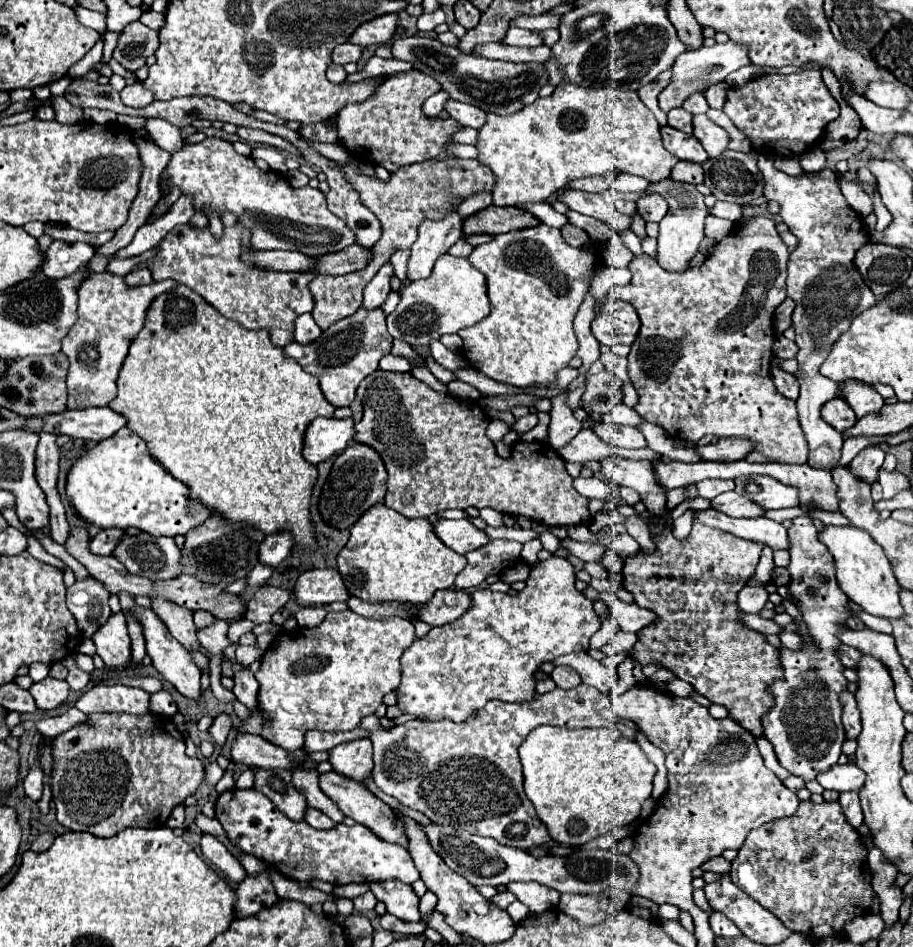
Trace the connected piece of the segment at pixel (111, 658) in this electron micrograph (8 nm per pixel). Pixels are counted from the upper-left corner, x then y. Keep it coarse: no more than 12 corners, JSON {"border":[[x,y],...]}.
{"border":[[125,614],[93,634],[97,656],[107,668],[127,668],[131,640]]}

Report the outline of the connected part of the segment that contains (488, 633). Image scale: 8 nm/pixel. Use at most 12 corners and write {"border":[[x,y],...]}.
{"border":[[559,556],[401,658],[397,706],[461,722],[587,650],[601,622]]}

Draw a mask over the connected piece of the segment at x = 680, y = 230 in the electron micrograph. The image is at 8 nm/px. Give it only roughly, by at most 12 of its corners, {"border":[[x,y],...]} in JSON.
{"border":[[651,182],[645,194],[667,200],[657,262],[689,268],[709,214],[693,184]]}

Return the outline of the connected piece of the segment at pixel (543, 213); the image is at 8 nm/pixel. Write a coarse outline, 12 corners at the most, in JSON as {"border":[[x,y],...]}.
{"border":[[551,204],[519,206],[537,216],[543,224],[561,230],[567,216],[555,212]]}

